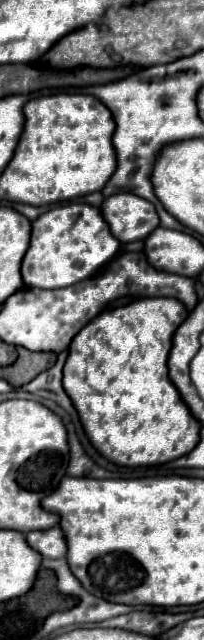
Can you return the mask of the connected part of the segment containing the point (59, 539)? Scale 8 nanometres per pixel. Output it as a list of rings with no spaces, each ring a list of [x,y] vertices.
[[[59,526],[49,528],[49,530],[27,532],[25,540],[29,540],[29,546],[35,552],[39,552],[43,558],[65,558],[65,554],[67,554],[65,536]]]

